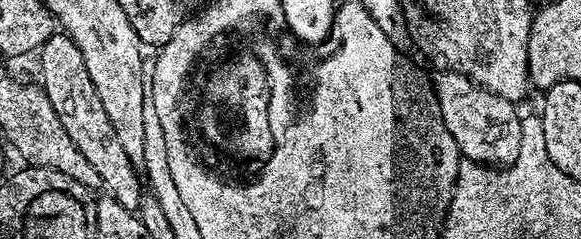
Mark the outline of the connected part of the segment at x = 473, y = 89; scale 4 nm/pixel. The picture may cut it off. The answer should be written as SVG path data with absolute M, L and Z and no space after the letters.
M448 70L432 77L433 93L437 95L443 122L455 138L457 149L466 160L476 160L486 166L508 166L519 158L521 116L518 105L499 94L480 88L463 74Z

